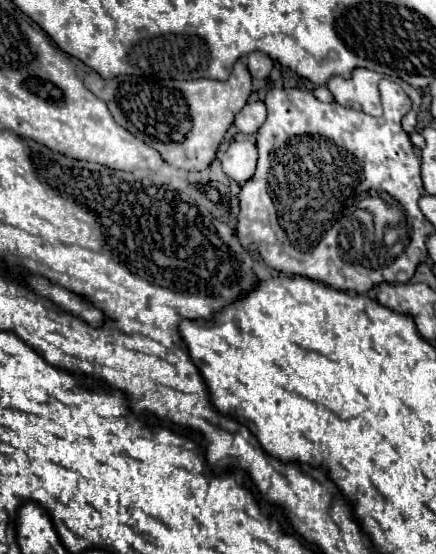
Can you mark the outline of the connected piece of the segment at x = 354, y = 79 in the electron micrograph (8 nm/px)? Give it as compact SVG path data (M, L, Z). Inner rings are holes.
M355 68L349 80L335 76L327 82L327 88L331 90L337 104L345 108L363 110L371 116L379 116L379 104L381 104L379 82L383 78L385 76L379 72L367 68Z

